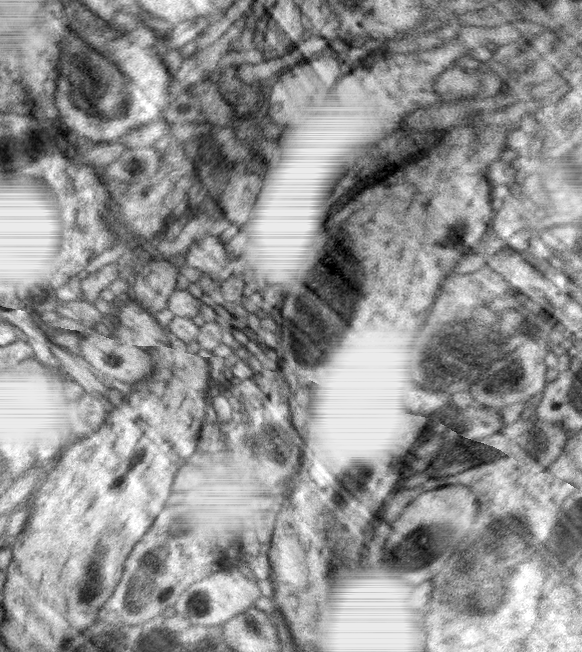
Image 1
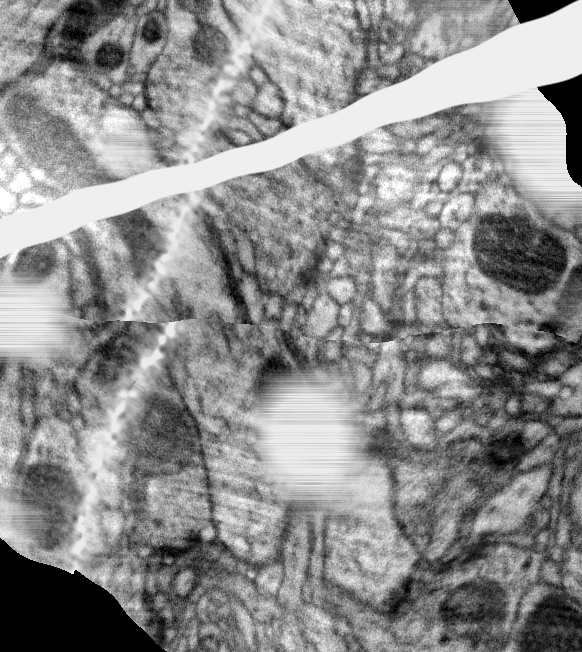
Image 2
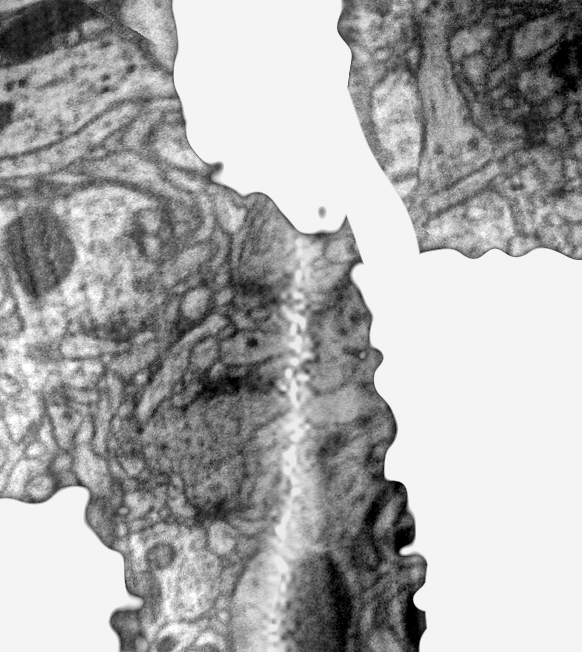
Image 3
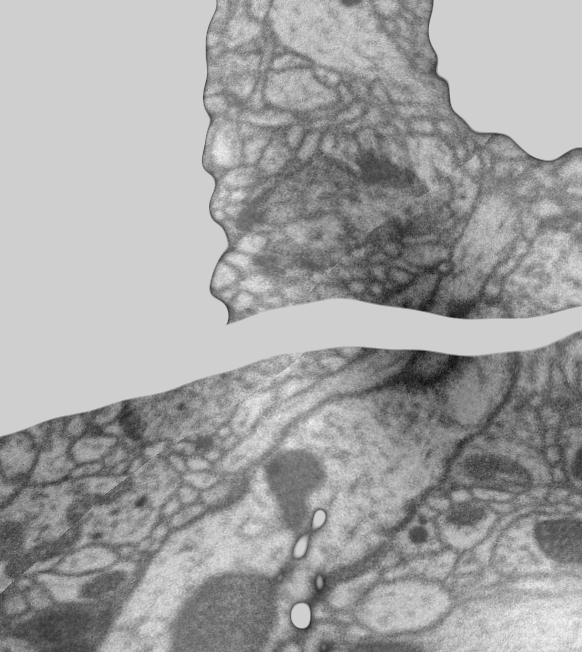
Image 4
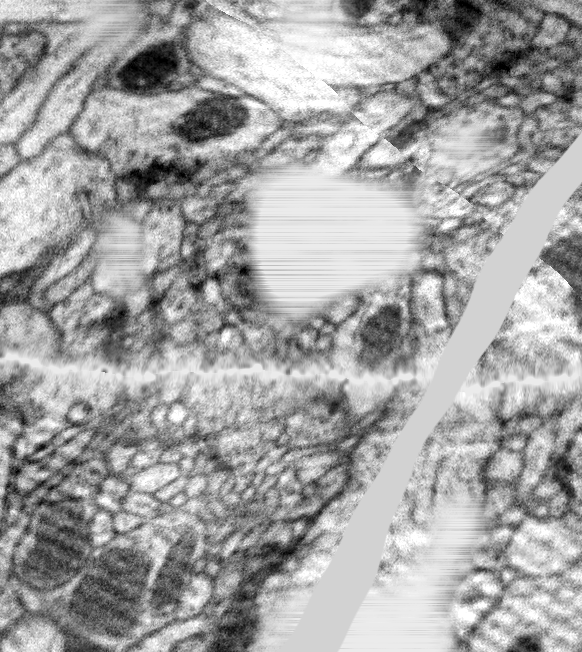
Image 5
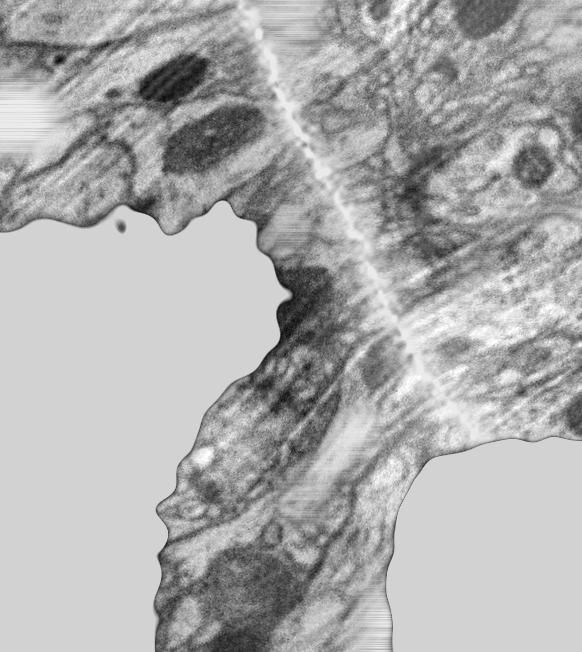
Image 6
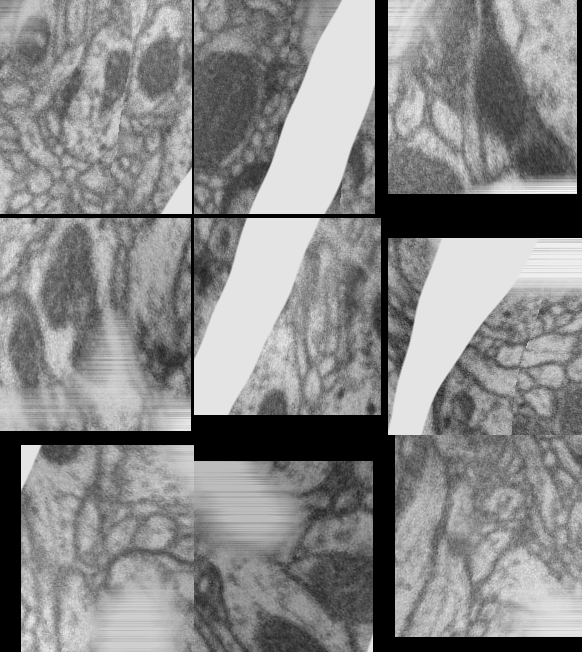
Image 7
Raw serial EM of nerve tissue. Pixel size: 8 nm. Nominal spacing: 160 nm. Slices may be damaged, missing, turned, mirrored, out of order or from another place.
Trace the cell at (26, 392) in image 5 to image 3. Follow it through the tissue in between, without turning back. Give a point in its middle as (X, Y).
(66, 255)

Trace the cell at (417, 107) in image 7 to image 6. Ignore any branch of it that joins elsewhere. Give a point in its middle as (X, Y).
(194, 557)

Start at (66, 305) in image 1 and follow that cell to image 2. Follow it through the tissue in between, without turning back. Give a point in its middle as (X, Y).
(415, 224)

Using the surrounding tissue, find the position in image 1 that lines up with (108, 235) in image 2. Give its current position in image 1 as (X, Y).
(355, 532)

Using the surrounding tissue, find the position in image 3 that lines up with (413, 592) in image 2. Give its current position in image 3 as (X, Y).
(393, 47)

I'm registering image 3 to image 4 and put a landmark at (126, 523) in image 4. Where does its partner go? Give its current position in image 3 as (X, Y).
(191, 591)

